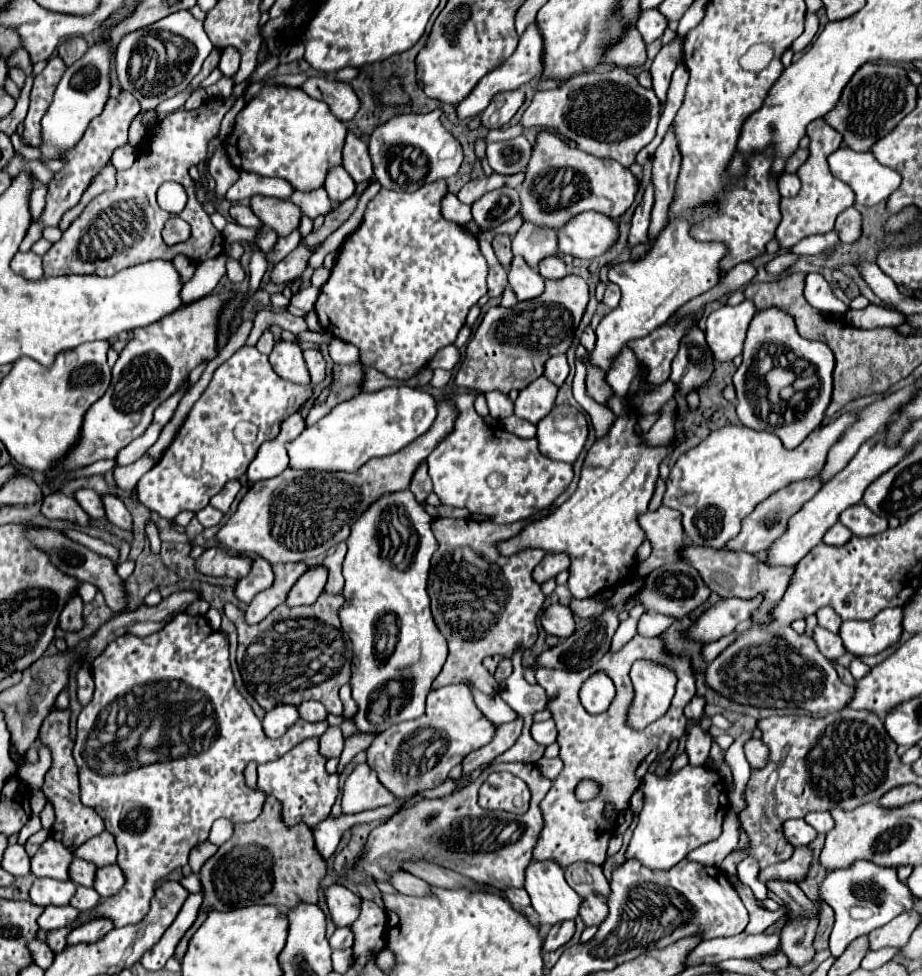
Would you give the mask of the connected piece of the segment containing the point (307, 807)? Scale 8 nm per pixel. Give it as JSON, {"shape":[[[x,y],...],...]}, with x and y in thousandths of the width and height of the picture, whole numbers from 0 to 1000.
{"shape":[[[336,756],[319,764],[306,777],[280,785],[280,805],[306,822],[306,838],[312,846],[330,842],[341,848],[345,842],[356,838],[367,814],[367,793],[356,793],[351,783],[354,777],[345,770],[345,756]]]}

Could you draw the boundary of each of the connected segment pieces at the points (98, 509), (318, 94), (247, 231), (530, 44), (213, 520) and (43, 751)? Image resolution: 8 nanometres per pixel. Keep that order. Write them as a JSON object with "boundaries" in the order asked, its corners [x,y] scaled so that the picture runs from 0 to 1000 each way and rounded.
{"boundaries":[[[[85,502],[82,504],[85,516],[100,529],[100,531],[113,531],[113,518],[111,518],[111,508],[106,508],[102,502]]],[[[338,78],[328,86],[328,92],[343,100],[343,102],[351,102],[360,117],[371,123],[377,125],[384,121],[386,113],[388,113],[388,100],[386,94],[382,92],[382,88],[377,84],[369,84],[364,80],[354,80],[354,78]]],[[[247,230],[241,240],[243,240],[245,246],[269,246],[269,248],[275,248],[278,236],[280,234],[265,234],[265,232],[258,232],[258,230]]],[[[575,25],[568,35],[564,37],[564,43],[562,43],[562,49],[560,53],[549,61],[544,64],[544,68],[536,70],[531,76],[527,76],[523,80],[523,84],[518,84],[518,88],[510,94],[510,100],[503,100],[499,107],[495,107],[495,117],[499,123],[503,121],[512,121],[516,117],[521,117],[529,107],[531,102],[540,96],[540,94],[551,94],[551,92],[560,92],[564,90],[566,86],[575,84],[577,80],[581,80],[584,76],[588,74],[588,37],[581,29],[581,25]]],[[[223,518],[219,525],[213,527],[215,535],[217,535],[221,541],[226,541],[226,539],[234,539],[234,537],[241,533],[241,529],[243,529],[243,527],[241,527],[239,523],[230,520],[230,518]]],[[[39,756],[37,760],[39,768],[41,768],[41,775],[43,779],[39,783],[28,783],[28,793],[22,793],[22,797],[26,799],[26,803],[30,803],[33,807],[46,807],[46,801],[48,801],[48,793],[50,789],[54,787],[54,781],[56,781],[56,775],[54,775],[54,768],[50,762],[46,762],[43,756]]]]}

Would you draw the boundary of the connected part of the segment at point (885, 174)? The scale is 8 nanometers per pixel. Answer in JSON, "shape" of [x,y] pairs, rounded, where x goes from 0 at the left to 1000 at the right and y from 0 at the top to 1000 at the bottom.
{"shape":[[[911,150],[898,160],[900,176],[918,186],[931,209],[948,211],[959,207],[978,186],[976,178],[963,170],[950,166],[946,156],[926,156],[920,150]]]}

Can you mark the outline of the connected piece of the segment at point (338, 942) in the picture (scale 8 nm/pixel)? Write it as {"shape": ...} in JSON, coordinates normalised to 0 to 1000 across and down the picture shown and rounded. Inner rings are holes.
{"shape":[[[364,951],[364,955],[358,961],[360,973],[375,973],[382,971],[382,967],[384,967],[384,957],[380,951]]]}

